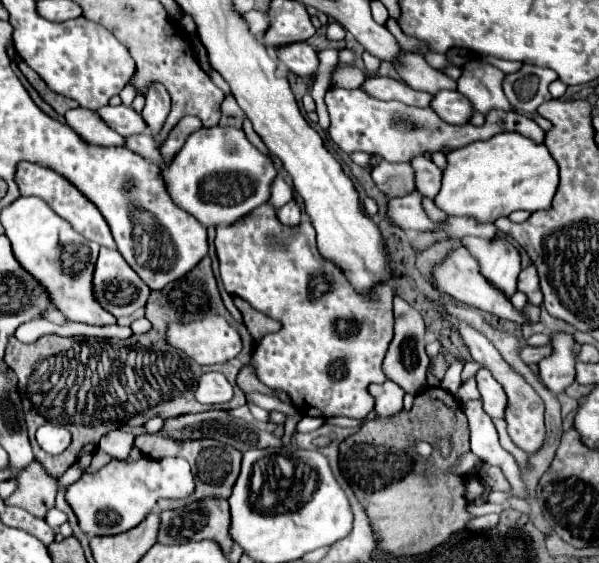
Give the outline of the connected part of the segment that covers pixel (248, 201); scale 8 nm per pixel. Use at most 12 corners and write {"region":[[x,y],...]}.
{"region":[[200,128],[166,162],[150,132],[126,148],[160,168],[178,208],[232,226],[276,176],[240,128]]}

